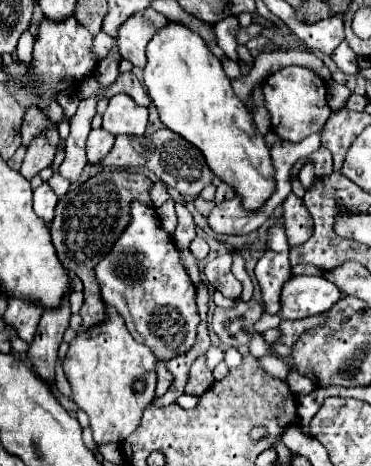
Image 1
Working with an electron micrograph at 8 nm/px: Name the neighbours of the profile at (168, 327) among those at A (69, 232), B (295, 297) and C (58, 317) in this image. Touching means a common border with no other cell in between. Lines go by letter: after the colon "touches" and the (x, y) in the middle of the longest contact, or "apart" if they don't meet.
A: touches (114, 244)
B: apart
C: apart

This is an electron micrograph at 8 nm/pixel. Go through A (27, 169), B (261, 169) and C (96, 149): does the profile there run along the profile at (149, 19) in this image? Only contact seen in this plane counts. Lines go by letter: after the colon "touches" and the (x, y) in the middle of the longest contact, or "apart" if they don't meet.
A: apart
B: touches (150, 40)
C: apart

